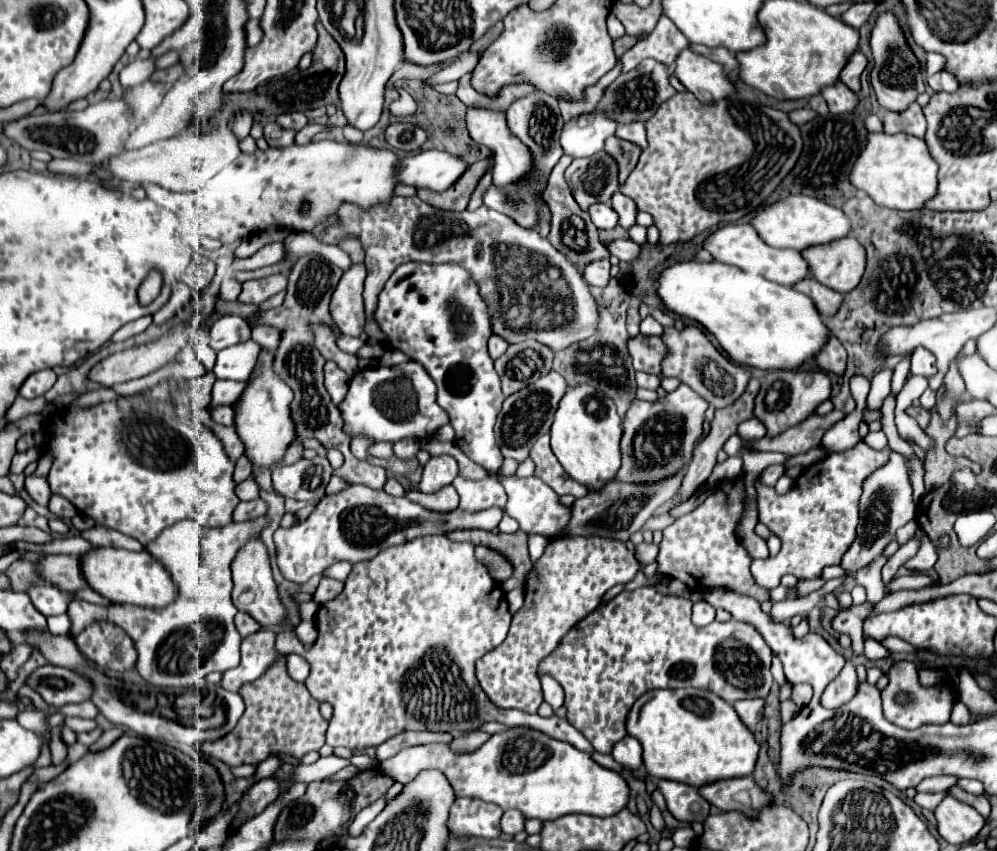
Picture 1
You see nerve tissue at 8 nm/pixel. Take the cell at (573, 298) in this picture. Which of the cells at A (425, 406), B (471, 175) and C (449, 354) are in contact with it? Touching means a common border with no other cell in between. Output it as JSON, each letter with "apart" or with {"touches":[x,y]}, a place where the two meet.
{"A":"apart","B":{"touches":[437,207]},"C":{"touches":[434,263]}}

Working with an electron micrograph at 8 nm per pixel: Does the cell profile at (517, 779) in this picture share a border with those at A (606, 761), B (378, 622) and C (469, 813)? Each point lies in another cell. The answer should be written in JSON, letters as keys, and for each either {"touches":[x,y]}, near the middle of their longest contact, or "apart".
{"A":{"touches":[604,767]},"B":{"touches":[553,738]},"C":{"touches":[482,799]}}

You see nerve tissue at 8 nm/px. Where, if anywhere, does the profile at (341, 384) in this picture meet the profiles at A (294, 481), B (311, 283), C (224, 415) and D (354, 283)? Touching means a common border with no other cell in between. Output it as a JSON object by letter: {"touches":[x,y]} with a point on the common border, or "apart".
{"A":"apart","B":{"touches":[325,386]},"C":"apart","D":"apart"}

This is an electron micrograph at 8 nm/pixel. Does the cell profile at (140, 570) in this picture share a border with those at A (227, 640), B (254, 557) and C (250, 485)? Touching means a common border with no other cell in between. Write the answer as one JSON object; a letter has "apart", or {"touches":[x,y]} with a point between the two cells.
{"A":{"touches":[169,576]},"B":"apart","C":"apart"}

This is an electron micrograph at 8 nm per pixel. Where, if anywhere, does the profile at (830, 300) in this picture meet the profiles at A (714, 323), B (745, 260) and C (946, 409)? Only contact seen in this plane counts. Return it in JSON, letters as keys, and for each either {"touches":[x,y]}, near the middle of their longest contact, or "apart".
{"A":{"touches":[811,300]},"B":{"touches":[800,280]},"C":"apart"}

